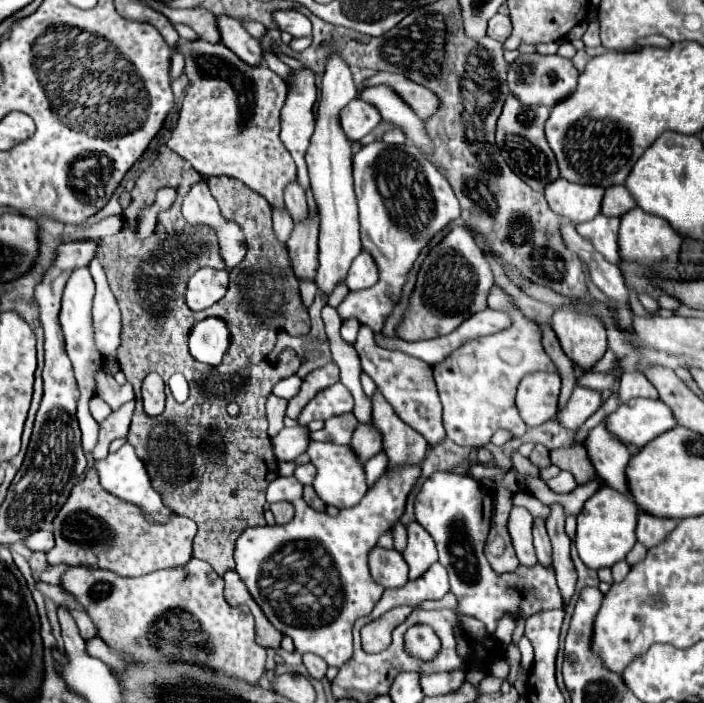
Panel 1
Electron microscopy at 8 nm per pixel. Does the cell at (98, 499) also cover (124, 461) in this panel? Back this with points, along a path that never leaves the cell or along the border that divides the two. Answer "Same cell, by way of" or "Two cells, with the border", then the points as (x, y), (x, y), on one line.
Two cells, with the border (92, 469), (96, 471), (96, 476), (99, 476), (100, 486), (105, 491), (130, 503)

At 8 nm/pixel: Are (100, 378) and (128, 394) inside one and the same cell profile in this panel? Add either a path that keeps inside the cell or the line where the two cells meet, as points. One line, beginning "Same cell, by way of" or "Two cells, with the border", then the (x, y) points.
Same cell, by way of (123, 396)

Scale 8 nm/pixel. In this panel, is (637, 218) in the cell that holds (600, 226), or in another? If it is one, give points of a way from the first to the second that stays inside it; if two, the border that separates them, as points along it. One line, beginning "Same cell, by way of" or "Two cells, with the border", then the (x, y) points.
Two cells, with the border (620, 218), (618, 244), (622, 262)

